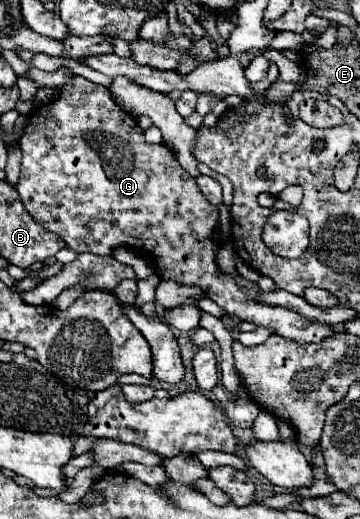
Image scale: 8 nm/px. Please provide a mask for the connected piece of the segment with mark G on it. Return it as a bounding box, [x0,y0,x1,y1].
[17,76,333,342]

